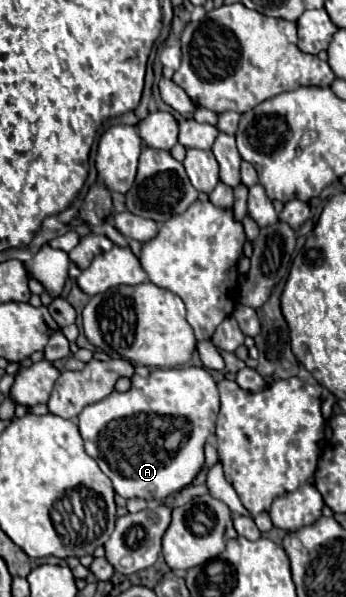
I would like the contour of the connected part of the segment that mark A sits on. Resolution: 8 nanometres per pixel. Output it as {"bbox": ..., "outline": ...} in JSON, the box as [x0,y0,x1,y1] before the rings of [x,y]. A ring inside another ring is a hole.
{"bbox":[79,367,219,499],"outline":[[[177,367],[177,369],[151,369],[147,379],[133,375],[133,389],[127,393],[113,391],[105,399],[85,407],[79,417],[79,433],[85,441],[85,451],[91,455],[99,469],[111,479],[113,489],[125,497],[139,499],[165,499],[167,495],[189,485],[199,469],[205,465],[203,447],[209,435],[215,433],[219,411],[219,391],[211,373],[203,367]]]}

